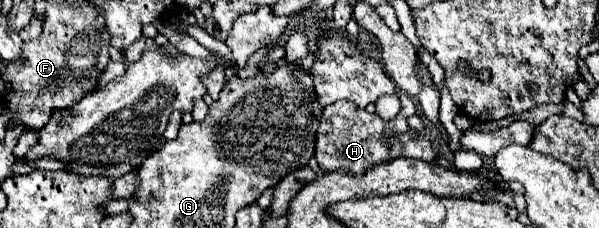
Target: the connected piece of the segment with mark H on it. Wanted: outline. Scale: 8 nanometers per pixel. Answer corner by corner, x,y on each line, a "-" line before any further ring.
411,99
403,101
401,113
393,121
383,121
377,113
367,113
357,105
351,105
351,101
337,101
327,105
321,115
315,145
315,157
319,161
319,167
325,173
343,171
351,173
353,177
361,177
367,169
381,165
383,161
393,161
395,157
411,157
433,163
435,149
431,141
425,135
417,135
407,123
413,113
415,109

